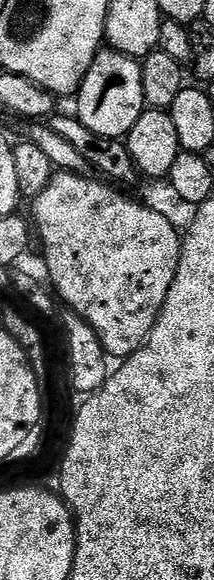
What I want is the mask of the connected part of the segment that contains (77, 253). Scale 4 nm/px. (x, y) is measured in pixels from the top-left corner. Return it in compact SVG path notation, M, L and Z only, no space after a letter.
M55 171L48 186L32 202L32 208L34 208L32 224L36 229L37 239L38 236L42 239L42 248L46 251L46 272L50 275L51 282L54 283L52 288L56 293L57 299L62 304L63 302L66 303L73 315L78 316L84 322L88 322L88 326L92 326L92 330L96 330L96 334L104 346L107 357L114 358L114 356L118 356L117 358L125 358L146 345L146 340L150 337L152 330L156 326L158 315L162 313L162 307L168 298L168 290L178 273L183 237L180 235L180 232L174 229L173 222L164 213L157 212L156 209L149 208L148 205L141 204L140 201L133 200L130 196L125 196L122 193L125 191L119 190L113 183L107 182L105 179L90 179L89 175L78 176L74 172Z

